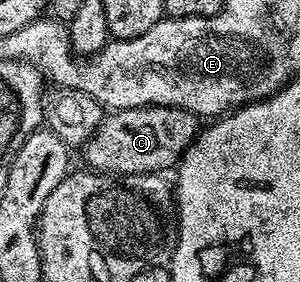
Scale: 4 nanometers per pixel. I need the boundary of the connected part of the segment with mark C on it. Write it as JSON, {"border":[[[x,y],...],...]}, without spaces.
{"border":[[[131,107],[105,114],[90,138],[82,144],[89,168],[106,175],[151,175],[175,168],[196,141],[201,120],[181,107]]]}

